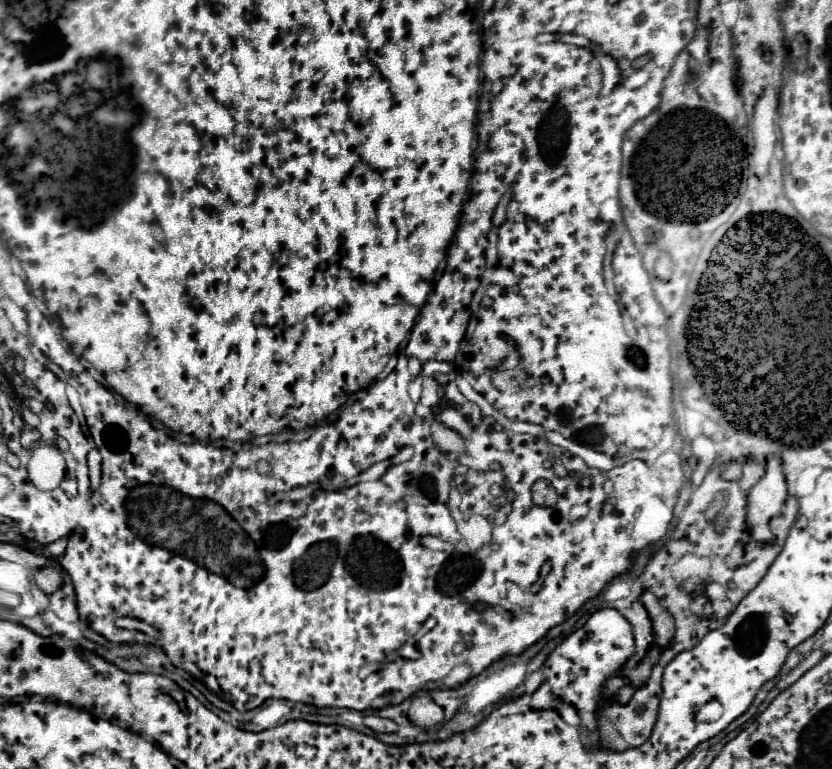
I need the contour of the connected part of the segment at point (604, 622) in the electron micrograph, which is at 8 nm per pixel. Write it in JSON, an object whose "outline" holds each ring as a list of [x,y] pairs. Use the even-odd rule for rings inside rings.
{"outline":[[[602,608],[594,612],[588,622],[572,632],[568,638],[558,644],[550,656],[546,658],[542,672],[550,686],[554,686],[556,696],[566,696],[566,702],[572,704],[580,712],[580,724],[592,732],[592,736],[598,736],[598,724],[596,724],[596,704],[600,700],[600,690],[604,680],[618,670],[634,652],[634,636],[630,622],[614,608]]]}

